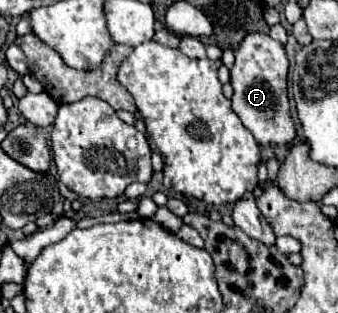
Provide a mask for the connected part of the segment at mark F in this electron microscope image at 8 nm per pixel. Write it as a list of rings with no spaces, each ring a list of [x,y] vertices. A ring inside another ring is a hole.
[[[265,33],[247,35],[235,51],[235,65],[231,69],[235,93],[231,97],[231,107],[239,115],[241,123],[253,133],[257,143],[265,147],[289,147],[295,137],[287,99],[287,67],[289,61],[285,47]]]

